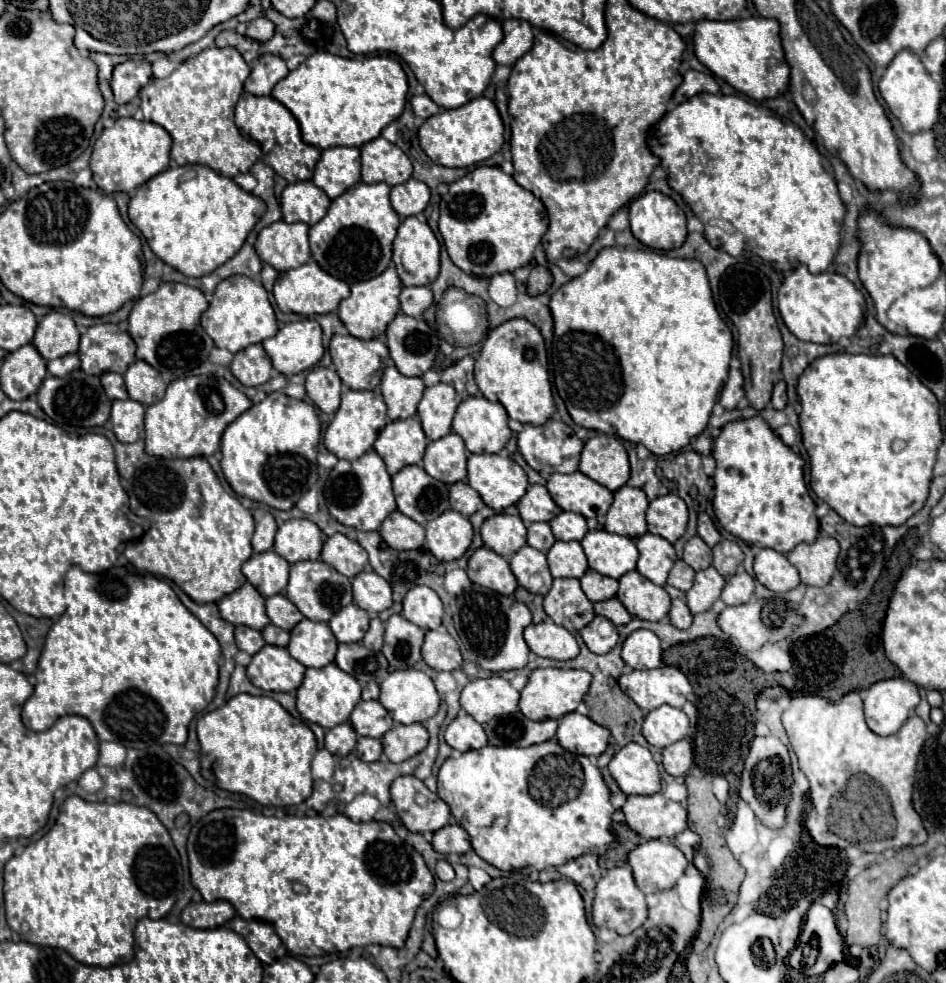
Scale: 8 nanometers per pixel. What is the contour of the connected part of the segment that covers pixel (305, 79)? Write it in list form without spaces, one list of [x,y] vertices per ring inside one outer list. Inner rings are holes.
[[[316,52],[274,86],[272,98],[294,114],[300,124],[302,140],[324,150],[332,146],[358,148],[378,138],[382,128],[402,114],[406,92],[408,80],[402,66],[388,56],[356,60]]]

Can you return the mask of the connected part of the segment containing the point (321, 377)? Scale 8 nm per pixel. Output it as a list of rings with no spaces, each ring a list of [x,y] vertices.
[[[312,368],[306,376],[308,398],[326,414],[334,414],[340,406],[342,382],[334,368]]]

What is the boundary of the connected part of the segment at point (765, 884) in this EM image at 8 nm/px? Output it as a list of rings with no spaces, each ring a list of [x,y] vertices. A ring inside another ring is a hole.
[[[794,770],[794,782],[792,782],[792,798],[788,802],[788,822],[780,828],[780,830],[772,830],[768,826],[764,826],[756,814],[752,814],[752,808],[744,802],[738,800],[738,812],[734,818],[734,824],[724,832],[726,836],[726,844],[730,848],[730,852],[734,854],[734,858],[744,866],[746,870],[746,878],[740,886],[740,896],[738,902],[734,906],[734,910],[730,912],[730,916],[738,922],[744,920],[752,910],[754,904],[758,902],[758,898],[772,886],[774,882],[774,872],[782,866],[782,862],[786,860],[786,856],[794,850],[800,841],[802,833],[802,820],[804,820],[804,806],[806,806],[806,792],[808,792],[808,780],[800,770]]]

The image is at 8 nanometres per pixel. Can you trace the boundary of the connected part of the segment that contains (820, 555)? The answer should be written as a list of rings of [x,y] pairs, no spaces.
[[[818,536],[812,544],[798,544],[786,558],[798,568],[800,578],[808,586],[826,586],[836,570],[840,546],[830,536]]]

